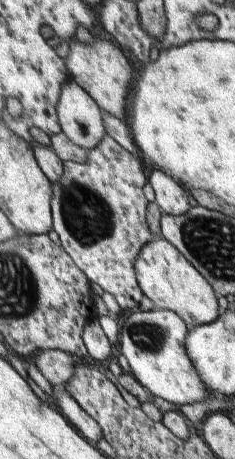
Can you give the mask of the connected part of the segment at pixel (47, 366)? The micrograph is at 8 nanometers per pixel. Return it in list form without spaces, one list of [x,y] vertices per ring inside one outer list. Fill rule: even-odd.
[[[60,349],[47,350],[36,357],[36,366],[54,387],[66,386],[75,376],[77,366],[72,355]]]

